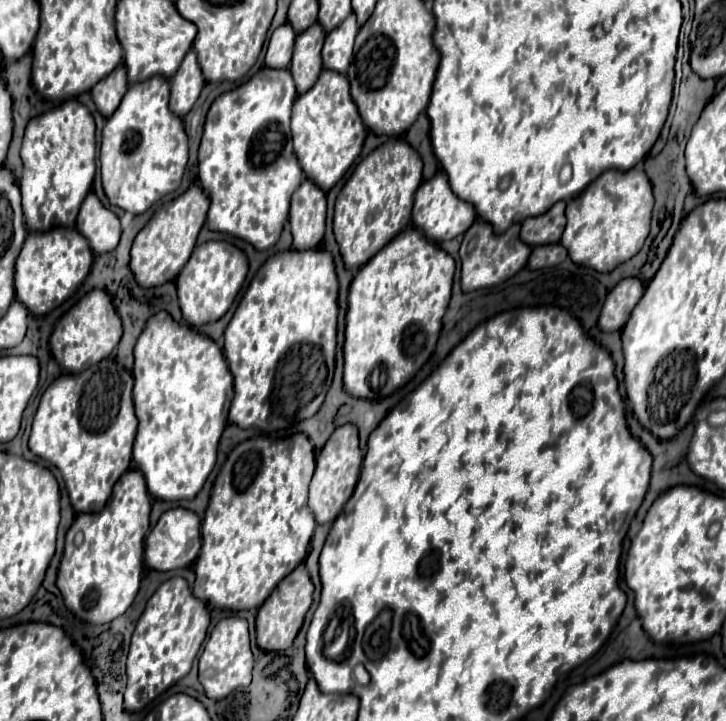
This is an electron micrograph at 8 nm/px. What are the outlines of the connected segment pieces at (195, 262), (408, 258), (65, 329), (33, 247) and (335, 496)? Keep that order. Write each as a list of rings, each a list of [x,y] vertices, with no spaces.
[[[210,240],[196,246],[190,260],[176,278],[180,308],[186,324],[198,328],[200,324],[222,318],[226,310],[232,306],[234,298],[238,296],[246,280],[246,274],[248,274],[248,258],[234,244],[222,240]]]
[[[410,226],[394,236],[378,254],[360,266],[348,292],[348,314],[344,330],[344,388],[356,398],[380,400],[406,384],[434,352],[442,316],[450,302],[454,278],[454,258],[438,244]]]
[[[94,288],[56,322],[50,336],[50,350],[64,372],[78,374],[80,370],[86,370],[88,366],[100,362],[100,358],[106,358],[118,344],[120,334],[122,324],[110,296],[104,290]]]
[[[52,228],[46,232],[30,232],[24,248],[16,260],[14,290],[20,302],[36,314],[48,314],[54,306],[62,304],[86,278],[94,260],[94,252],[88,240],[76,228]]]
[[[354,424],[338,426],[324,444],[320,456],[316,458],[316,472],[310,482],[308,506],[314,512],[318,524],[334,522],[334,518],[340,514],[344,502],[352,496],[352,490],[358,482],[360,466],[362,466],[362,450],[358,446],[358,428]]]

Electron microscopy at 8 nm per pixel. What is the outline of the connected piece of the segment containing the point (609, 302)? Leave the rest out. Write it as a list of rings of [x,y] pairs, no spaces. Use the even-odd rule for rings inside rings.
[[[628,276],[624,280],[620,280],[606,296],[600,318],[598,318],[598,326],[604,332],[612,332],[612,330],[620,330],[624,326],[624,322],[628,320],[628,314],[632,312],[632,306],[636,306],[636,302],[640,300],[640,294],[644,292],[644,284],[640,278],[636,276]]]

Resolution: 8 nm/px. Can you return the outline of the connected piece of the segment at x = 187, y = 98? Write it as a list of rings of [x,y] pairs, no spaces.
[[[190,48],[184,56],[178,72],[170,78],[170,110],[176,116],[184,116],[200,96],[204,86],[204,76],[196,58],[196,52]]]

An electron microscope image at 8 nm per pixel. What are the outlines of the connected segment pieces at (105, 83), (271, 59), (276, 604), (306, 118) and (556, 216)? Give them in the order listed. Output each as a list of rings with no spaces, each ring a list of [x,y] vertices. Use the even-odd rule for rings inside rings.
[[[122,64],[116,66],[106,78],[102,78],[92,88],[92,98],[102,116],[108,118],[108,114],[112,114],[112,110],[116,110],[126,88],[128,88],[128,76],[126,76],[126,68]]]
[[[290,24],[278,26],[278,28],[272,32],[272,36],[270,36],[264,62],[266,62],[270,68],[288,68],[288,62],[290,62],[290,58],[292,58],[294,38],[296,38],[296,32],[292,30]]]
[[[298,564],[276,588],[274,592],[266,598],[266,602],[258,608],[256,614],[256,642],[262,650],[286,650],[292,640],[296,638],[304,616],[312,604],[312,594],[314,594],[314,584],[308,576],[308,570],[304,564]]]
[[[324,68],[316,86],[300,94],[292,106],[292,144],[306,178],[316,182],[322,190],[330,190],[358,158],[364,138],[366,128],[350,98],[346,74]]]
[[[560,200],[548,212],[544,212],[540,216],[526,218],[522,222],[520,238],[524,242],[528,242],[528,246],[560,242],[560,236],[562,236],[562,230],[564,230],[564,222],[566,222],[564,206],[566,206],[566,202]]]

